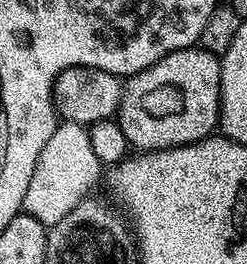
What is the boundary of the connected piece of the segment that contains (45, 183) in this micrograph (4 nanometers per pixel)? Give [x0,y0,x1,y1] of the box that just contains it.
[21,124,103,226]

